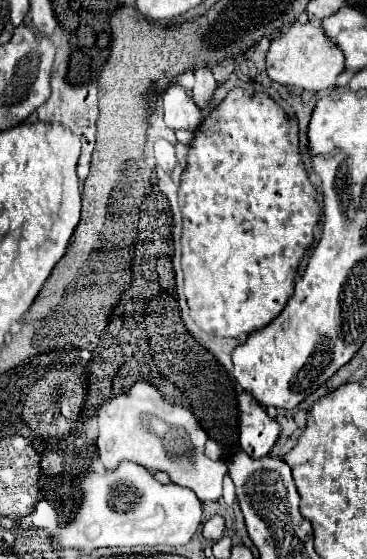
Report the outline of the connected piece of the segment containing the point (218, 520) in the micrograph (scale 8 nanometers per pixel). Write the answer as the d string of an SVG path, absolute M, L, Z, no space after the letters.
M216 514L216 516L212 516L210 520L206 520L206 522L204 522L204 530L202 530L202 534L204 534L204 538L206 538L206 540L216 542L216 540L220 540L220 538L224 536L224 528L226 528L224 518Z

